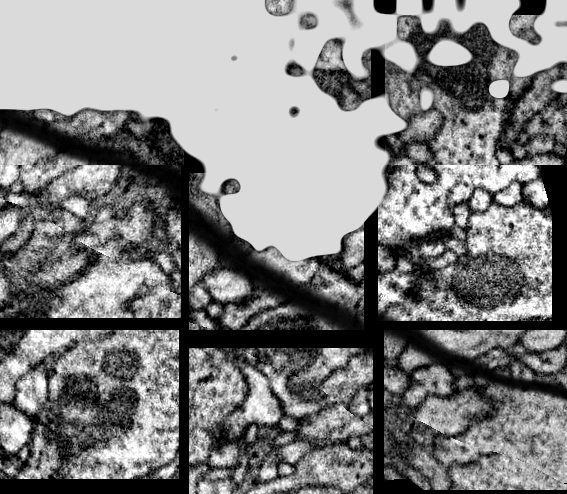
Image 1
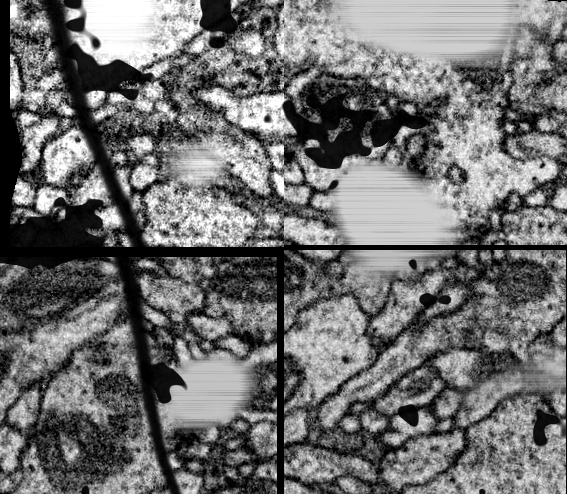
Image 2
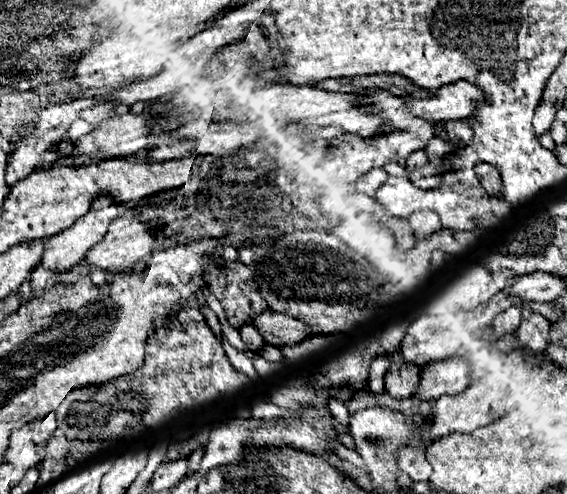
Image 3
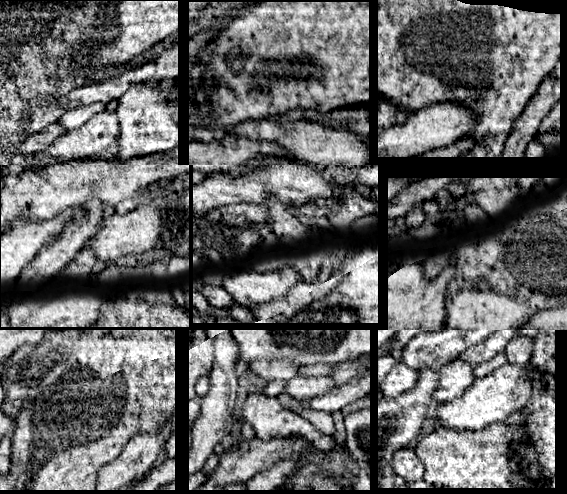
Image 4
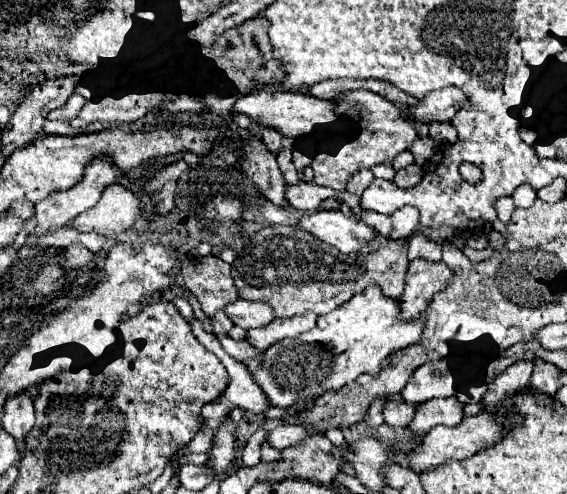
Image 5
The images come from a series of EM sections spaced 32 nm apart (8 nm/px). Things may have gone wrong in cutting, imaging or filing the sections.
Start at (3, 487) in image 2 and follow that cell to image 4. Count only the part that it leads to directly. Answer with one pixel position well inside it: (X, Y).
(1, 462)

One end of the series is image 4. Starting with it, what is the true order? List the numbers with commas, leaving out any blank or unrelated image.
4, 3, 5, 1, 2

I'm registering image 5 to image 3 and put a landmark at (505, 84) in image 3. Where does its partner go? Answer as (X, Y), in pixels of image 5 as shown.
(493, 89)

